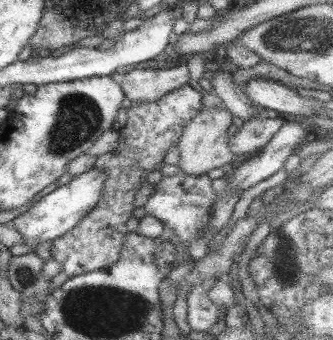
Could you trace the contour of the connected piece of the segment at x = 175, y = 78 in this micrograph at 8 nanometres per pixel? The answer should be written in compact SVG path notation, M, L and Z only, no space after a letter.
M184 62L162 69L131 67L122 70L117 75L117 80L125 98L130 102L155 102L163 94L189 82L189 72Z

